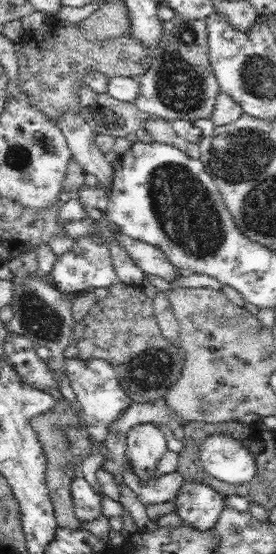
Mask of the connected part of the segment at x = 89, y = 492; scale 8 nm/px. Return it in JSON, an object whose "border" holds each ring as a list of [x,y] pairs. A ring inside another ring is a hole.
{"border":[[[77,475],[71,485],[71,497],[76,516],[84,523],[95,521],[101,512],[101,496],[85,481],[84,477]]]}

